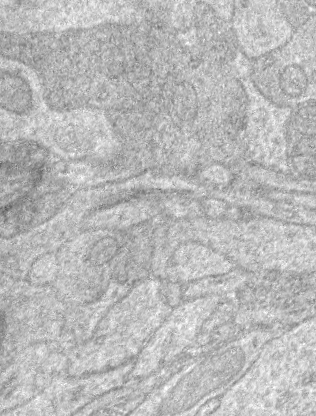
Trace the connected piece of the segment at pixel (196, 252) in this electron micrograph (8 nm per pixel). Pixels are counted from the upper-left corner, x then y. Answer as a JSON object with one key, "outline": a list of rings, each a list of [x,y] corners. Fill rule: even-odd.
{"outline":[[[186,242],[174,252],[166,269],[166,281],[184,285],[206,277],[225,275],[236,267],[226,255],[198,242]]]}

